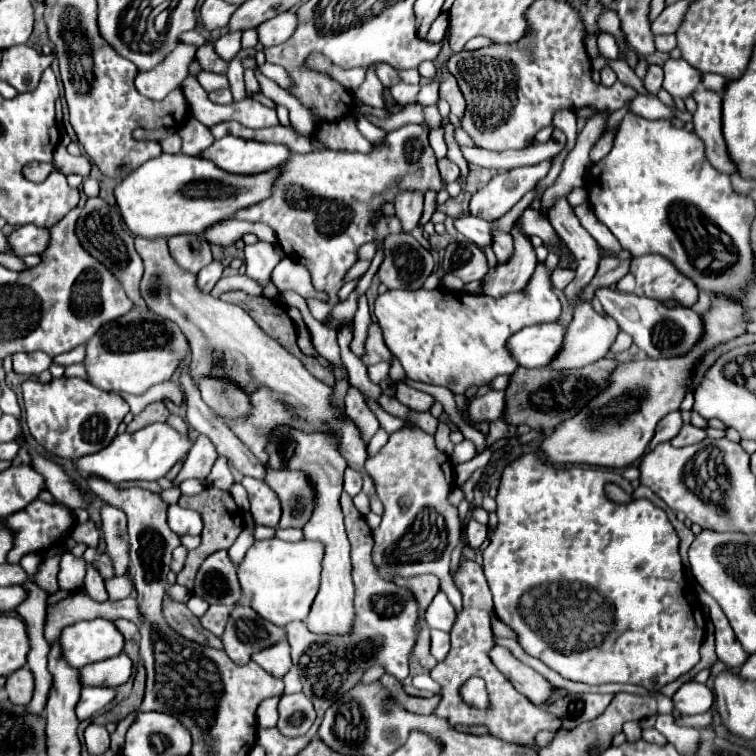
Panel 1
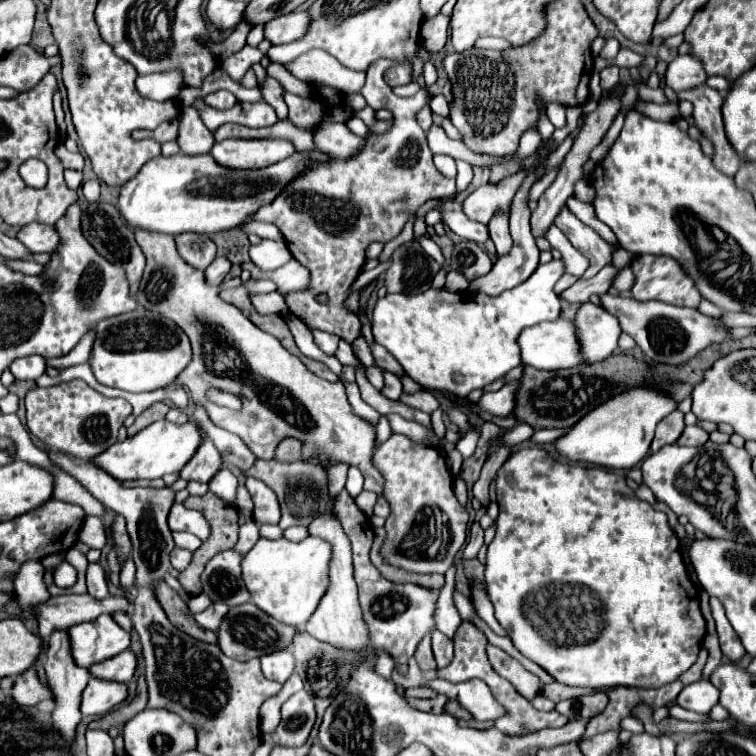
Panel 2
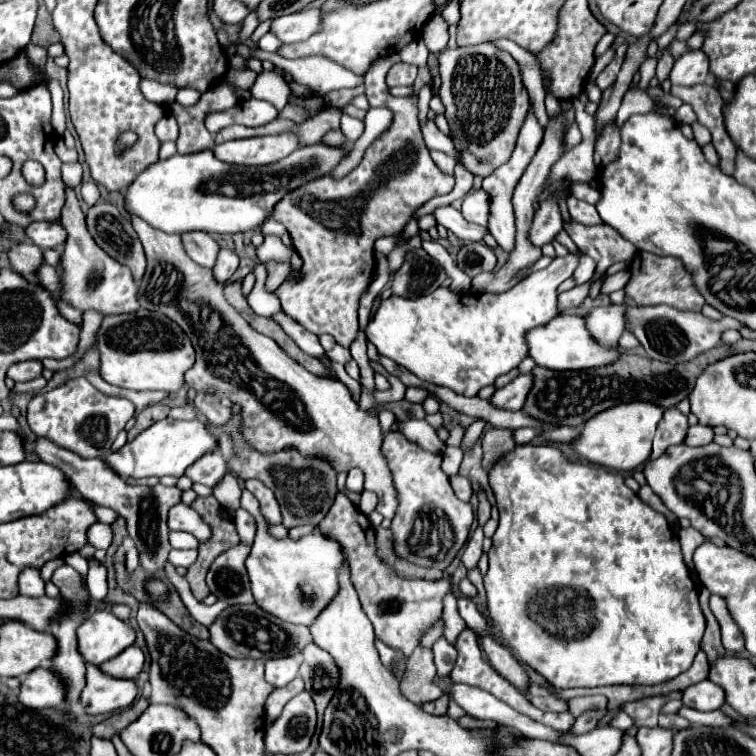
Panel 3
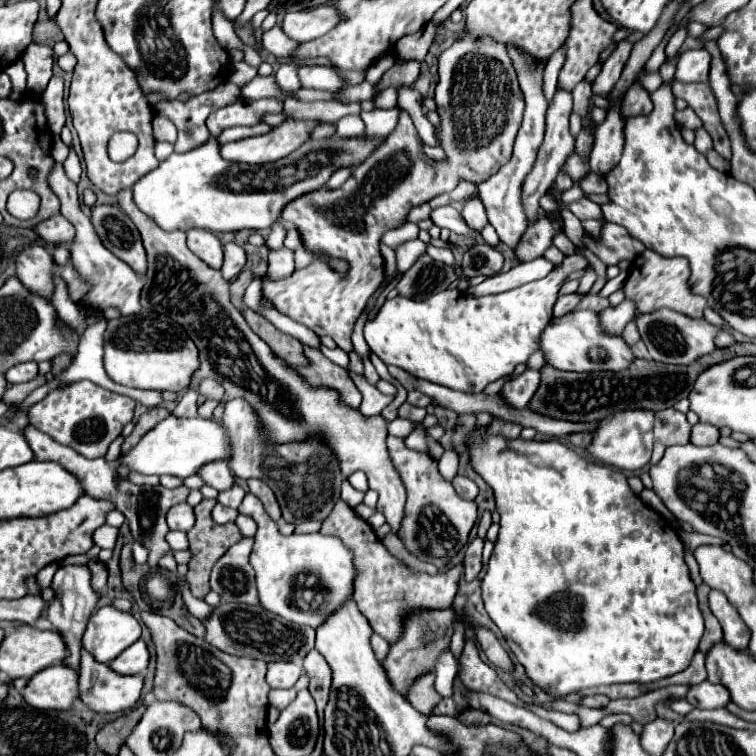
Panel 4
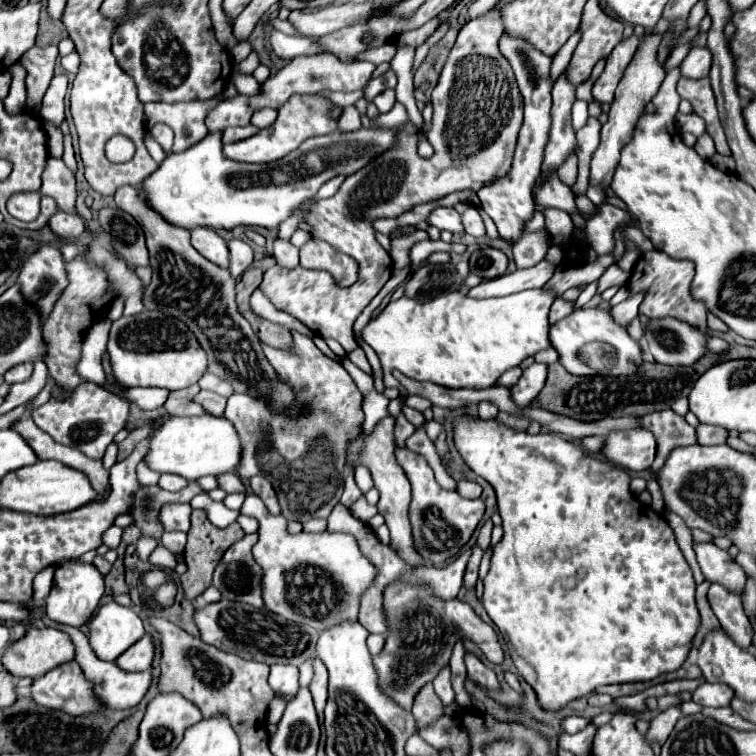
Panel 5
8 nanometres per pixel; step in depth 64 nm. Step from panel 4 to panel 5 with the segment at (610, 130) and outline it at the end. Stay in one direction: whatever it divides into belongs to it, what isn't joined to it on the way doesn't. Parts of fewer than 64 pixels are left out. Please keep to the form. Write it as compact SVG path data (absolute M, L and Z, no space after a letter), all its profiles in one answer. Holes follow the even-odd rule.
M646 30L646 32L648 32L648 36L640 44L634 60L630 62L630 66L626 68L626 72L620 80L620 92L616 88L616 98L610 106L608 122L600 130L600 146L592 156L590 186L586 190L586 196L598 206L604 204L604 188L608 186L608 180L612 180L612 172L616 170L616 164L620 160L620 150L628 144L628 138L632 136L632 128L636 126L636 120L644 112L644 104L648 104L652 100L652 96L658 92L658 88L660 88L660 84L666 76L664 68L656 62L656 50L658 50L658 44L660 44L662 36L660 34L650 34L650 30Z

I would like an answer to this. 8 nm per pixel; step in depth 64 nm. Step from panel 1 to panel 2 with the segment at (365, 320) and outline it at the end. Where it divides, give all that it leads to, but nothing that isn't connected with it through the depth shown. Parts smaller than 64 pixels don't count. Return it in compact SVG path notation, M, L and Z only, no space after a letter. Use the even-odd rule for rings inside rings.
M360 334L359 337L353 341L351 347L355 355L366 368L376 366L370 348L362 334Z

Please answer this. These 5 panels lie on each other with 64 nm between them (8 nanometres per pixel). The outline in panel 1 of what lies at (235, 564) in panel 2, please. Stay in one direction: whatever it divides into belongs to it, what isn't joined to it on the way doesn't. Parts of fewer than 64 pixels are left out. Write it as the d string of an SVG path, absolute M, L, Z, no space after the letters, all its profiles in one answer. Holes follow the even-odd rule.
M218 550L202 562L194 580L192 594L206 600L208 604L226 606L234 606L234 602L242 596L236 578L236 566L228 560L226 550Z

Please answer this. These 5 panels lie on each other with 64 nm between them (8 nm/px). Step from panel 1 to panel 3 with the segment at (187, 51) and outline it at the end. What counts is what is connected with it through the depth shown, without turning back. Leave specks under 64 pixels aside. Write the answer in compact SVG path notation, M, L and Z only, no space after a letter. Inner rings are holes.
M146 78L140 80L140 90L146 96L146 100L158 102L158 104L164 104L164 106L172 104L176 94L178 94L178 88L174 84L164 84L164 82L146 80Z

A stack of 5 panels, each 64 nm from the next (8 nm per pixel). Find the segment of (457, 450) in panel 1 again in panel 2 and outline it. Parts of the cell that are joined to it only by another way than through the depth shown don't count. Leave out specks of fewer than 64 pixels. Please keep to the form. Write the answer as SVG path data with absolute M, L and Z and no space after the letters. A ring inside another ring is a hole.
M474 428L472 432L464 434L464 436L460 438L460 442L456 444L456 450L462 454L462 458L464 458L464 460L466 460L466 458L470 458L470 456L474 454L474 450L476 450L476 442L478 442L478 436L480 436L480 430L478 430L478 428Z

